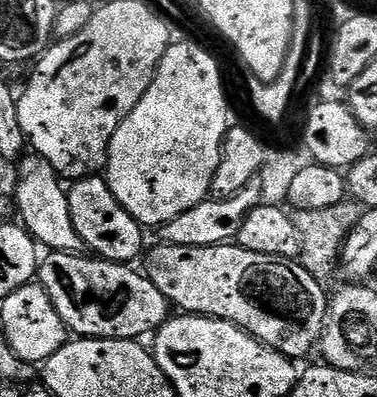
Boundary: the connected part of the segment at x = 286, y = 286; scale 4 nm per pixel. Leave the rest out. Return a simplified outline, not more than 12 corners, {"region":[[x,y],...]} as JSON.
{"region":[[237,244],[157,245],[171,307],[236,324],[291,360],[328,294],[301,261]]}

